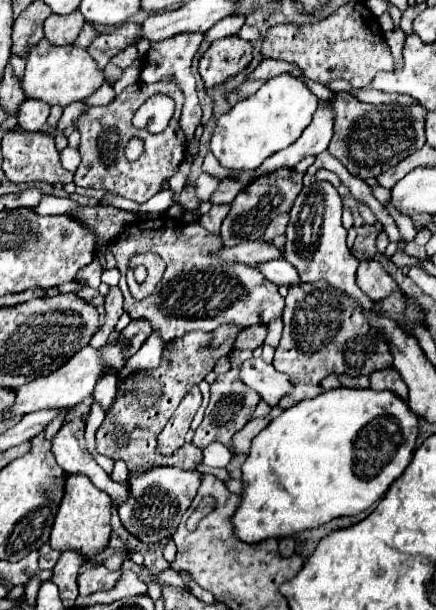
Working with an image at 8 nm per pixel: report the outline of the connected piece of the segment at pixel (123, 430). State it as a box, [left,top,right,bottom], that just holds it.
[96,330,234,470]

